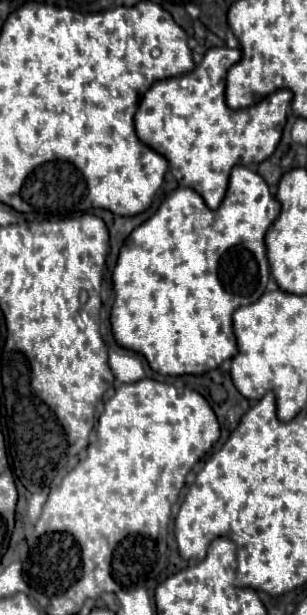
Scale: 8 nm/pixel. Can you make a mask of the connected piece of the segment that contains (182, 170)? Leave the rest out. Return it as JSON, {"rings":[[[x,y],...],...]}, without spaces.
{"rings":[[[211,48],[191,72],[155,82],[135,114],[137,138],[165,156],[179,186],[193,188],[211,210],[219,208],[233,166],[259,164],[275,152],[291,104],[291,90],[283,88],[249,108],[231,110],[225,104],[225,76],[239,58],[239,50]]]}

